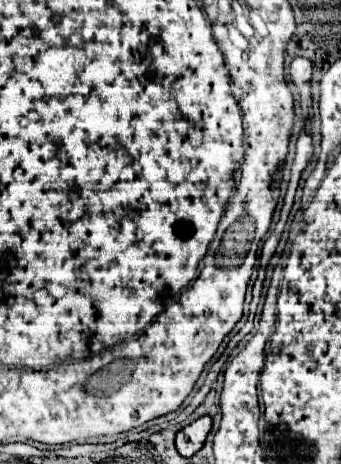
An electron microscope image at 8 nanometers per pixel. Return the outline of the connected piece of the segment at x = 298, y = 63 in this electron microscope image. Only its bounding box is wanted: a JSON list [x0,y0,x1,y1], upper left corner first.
[290,58,312,110]

